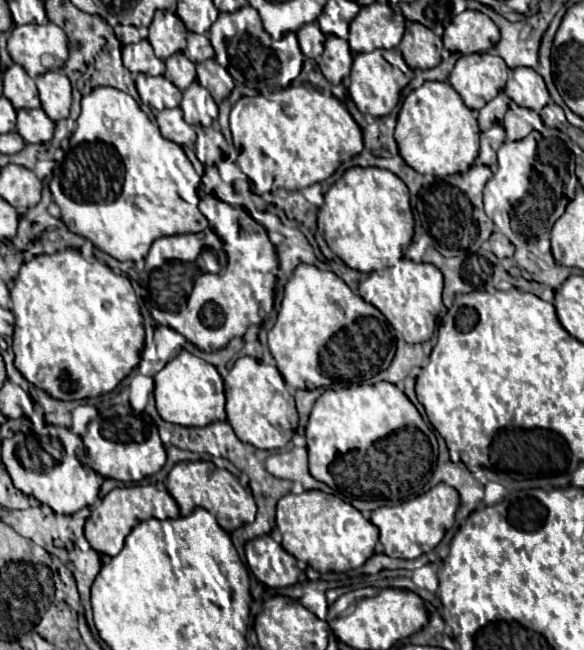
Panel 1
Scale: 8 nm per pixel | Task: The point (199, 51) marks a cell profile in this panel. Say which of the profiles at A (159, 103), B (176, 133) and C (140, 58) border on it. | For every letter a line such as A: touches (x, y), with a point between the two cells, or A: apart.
A: apart
B: apart
C: apart

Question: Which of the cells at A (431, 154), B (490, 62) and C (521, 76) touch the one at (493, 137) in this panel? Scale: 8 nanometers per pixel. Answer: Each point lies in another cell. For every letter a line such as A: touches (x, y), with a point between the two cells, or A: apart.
A: touches (479, 146)
B: apart
C: apart

